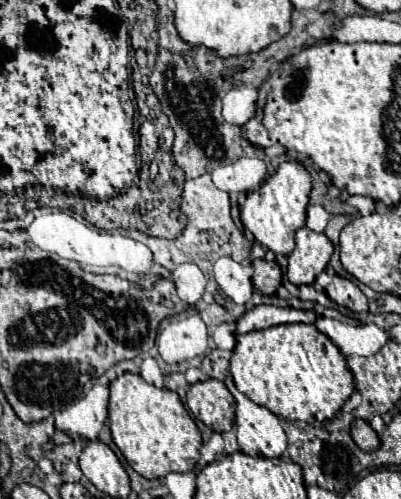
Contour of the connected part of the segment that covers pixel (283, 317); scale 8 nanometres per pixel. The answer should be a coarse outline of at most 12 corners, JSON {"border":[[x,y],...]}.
{"border":[[255,306],[237,320],[237,334],[319,318],[313,310]]}

